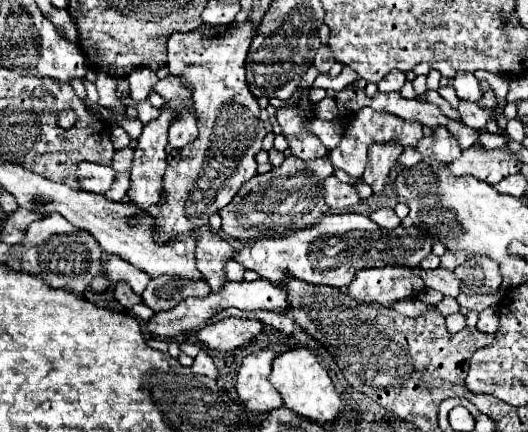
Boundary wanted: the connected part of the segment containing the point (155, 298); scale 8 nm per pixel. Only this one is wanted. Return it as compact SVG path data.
M162 276L162 278L152 278L148 282L148 288L142 294L142 304L152 308L154 312L162 312L162 310L172 310L178 302L182 302L188 296L202 298L208 292L210 286L204 280L186 282L186 284L168 284L168 276Z

